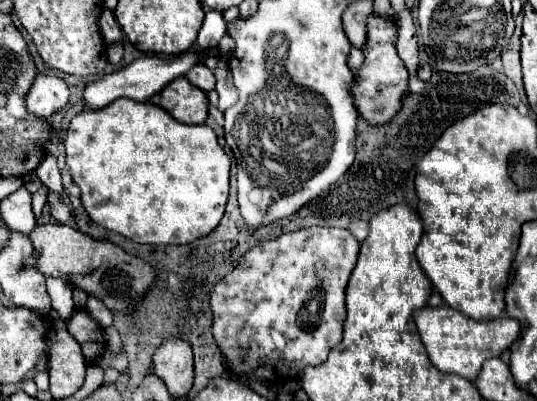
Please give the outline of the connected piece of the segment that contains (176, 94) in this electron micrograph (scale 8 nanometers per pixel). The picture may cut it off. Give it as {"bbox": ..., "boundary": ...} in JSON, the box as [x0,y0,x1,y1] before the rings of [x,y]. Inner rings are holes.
{"bbox":[150,78,208,124],"boundary":[[[186,78],[172,80],[156,96],[152,96],[150,102],[164,108],[182,124],[204,124],[208,116],[206,94],[200,92],[200,88],[192,86]]]}

